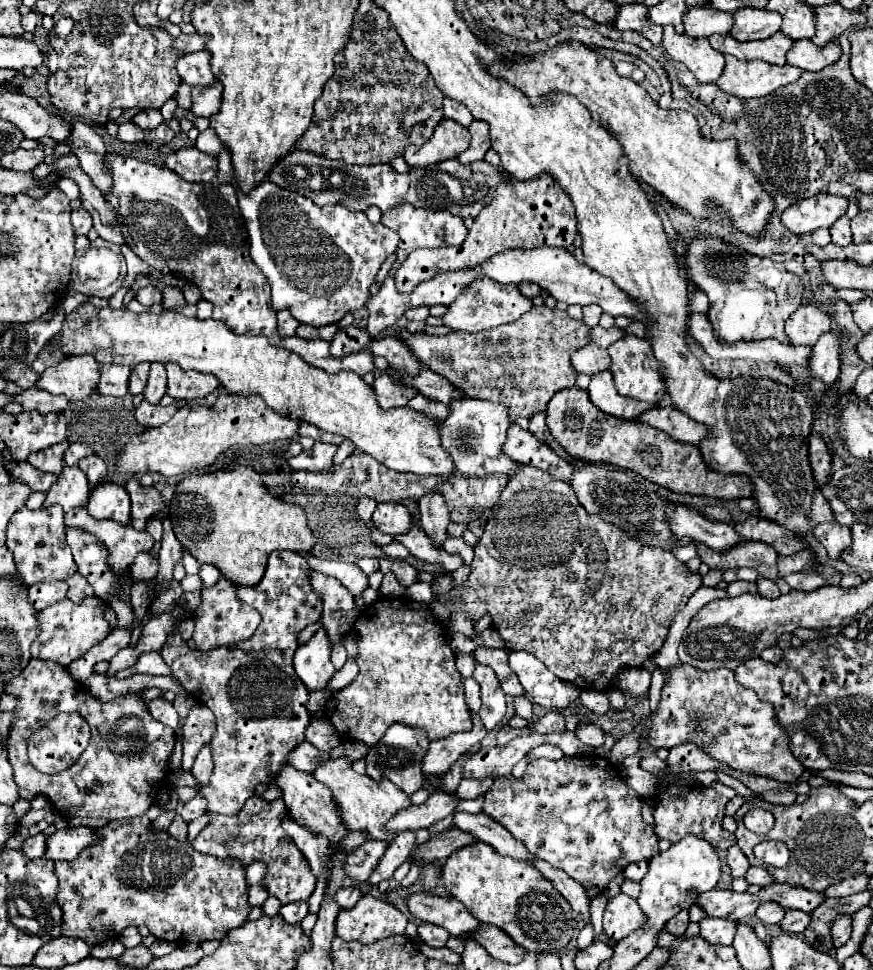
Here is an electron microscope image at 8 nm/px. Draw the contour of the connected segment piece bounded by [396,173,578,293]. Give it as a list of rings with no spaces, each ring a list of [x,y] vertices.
[[[544,173],[544,177],[536,177],[532,181],[512,179],[510,183],[498,185],[492,203],[484,207],[480,215],[474,219],[474,225],[468,231],[462,245],[448,249],[412,251],[396,271],[396,287],[402,293],[412,293],[416,285],[432,279],[438,273],[460,271],[482,265],[490,257],[508,249],[536,249],[544,245],[570,249],[576,233],[578,231],[576,231],[572,201],[568,201],[568,195],[560,189],[560,185],[554,185],[552,177]]]

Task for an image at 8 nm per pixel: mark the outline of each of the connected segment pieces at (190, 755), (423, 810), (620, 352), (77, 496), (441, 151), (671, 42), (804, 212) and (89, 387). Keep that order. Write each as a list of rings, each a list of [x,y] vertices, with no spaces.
[[[194,703],[182,725],[182,737],[184,737],[182,769],[184,771],[192,769],[192,761],[196,759],[198,751],[210,743],[214,731],[216,731],[216,719],[212,711],[202,703]]]
[[[432,791],[428,801],[422,805],[412,805],[412,809],[404,809],[392,817],[392,825],[388,829],[396,829],[396,833],[402,833],[406,829],[416,831],[420,827],[430,827],[432,823],[448,817],[458,807],[460,799],[456,795],[448,795],[442,791]]]
[[[626,335],[622,339],[618,339],[616,343],[612,343],[608,347],[610,353],[610,371],[614,375],[614,385],[618,389],[620,395],[626,397],[634,397],[638,401],[648,401],[648,403],[660,403],[660,399],[664,397],[664,383],[662,377],[658,373],[658,365],[654,361],[654,353],[652,347],[646,339],[634,337],[634,335]]]
[[[64,467],[64,473],[46,493],[44,509],[52,505],[60,505],[64,511],[74,507],[86,507],[90,497],[90,485],[80,467]]]
[[[442,119],[434,129],[434,135],[424,145],[408,145],[404,149],[404,161],[410,167],[424,167],[438,161],[458,157],[470,145],[470,133],[466,127],[452,119]]]
[[[664,27],[662,47],[668,55],[684,63],[700,83],[712,83],[724,69],[724,55],[710,47],[708,39],[696,39],[686,33],[678,35],[672,27]]]
[[[818,193],[814,197],[808,197],[790,205],[782,213],[780,221],[794,235],[804,235],[820,227],[830,227],[838,217],[846,213],[846,207],[848,207],[848,201],[842,197]]]
[[[76,355],[48,367],[36,381],[36,387],[52,395],[64,395],[68,401],[78,401],[96,389],[98,377],[100,365],[96,365],[88,355]]]

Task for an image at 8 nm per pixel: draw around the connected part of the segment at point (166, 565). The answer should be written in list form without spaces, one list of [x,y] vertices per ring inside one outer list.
[[[168,517],[162,519],[162,527],[164,527],[164,537],[160,541],[160,553],[158,553],[160,571],[158,571],[156,579],[160,583],[168,583],[168,581],[172,581],[174,563],[182,559],[182,545],[176,539],[176,535],[172,533],[172,525],[170,525],[170,519]]]

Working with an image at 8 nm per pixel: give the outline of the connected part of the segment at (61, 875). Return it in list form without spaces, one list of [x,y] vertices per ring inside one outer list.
[[[146,815],[142,817],[128,817],[128,821],[110,821],[108,825],[104,827],[98,827],[94,829],[94,833],[100,837],[98,843],[92,843],[88,847],[84,847],[80,851],[80,855],[66,863],[66,861],[60,861],[60,863],[54,863],[54,875],[58,877],[58,905],[62,909],[62,935],[66,937],[74,937],[74,939],[82,939],[86,941],[90,947],[94,945],[100,945],[108,939],[112,939],[112,933],[114,935],[120,935],[126,927],[148,927],[150,933],[156,937],[156,939],[162,939],[162,941],[172,941],[172,943],[202,943],[202,941],[208,941],[208,939],[222,939],[228,935],[228,931],[240,927],[246,923],[246,917],[250,913],[250,905],[248,905],[248,885],[244,883],[246,879],[246,871],[242,867],[242,863],[238,859],[216,859],[212,855],[202,855],[198,851],[192,849],[190,843],[180,843],[176,841],[172,835],[168,835],[168,831],[156,831],[150,823],[150,819]]]

